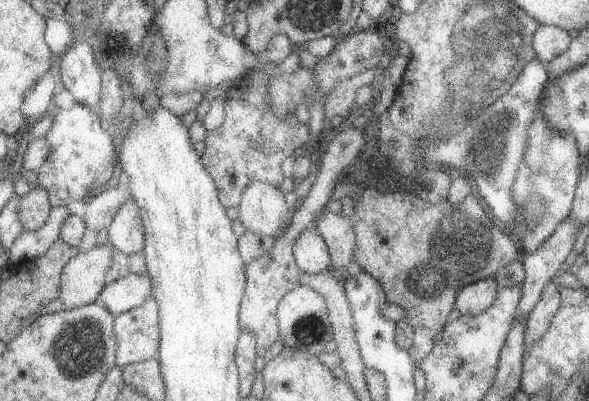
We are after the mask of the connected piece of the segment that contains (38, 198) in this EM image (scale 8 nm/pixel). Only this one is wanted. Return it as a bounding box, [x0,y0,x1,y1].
[16,189,52,231]

